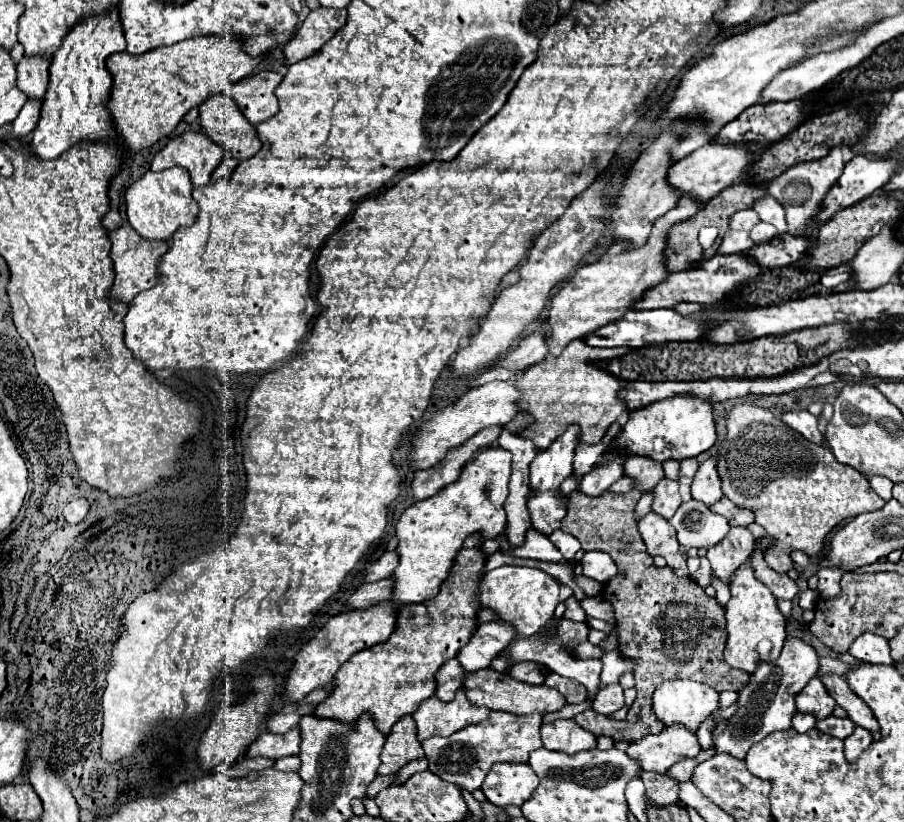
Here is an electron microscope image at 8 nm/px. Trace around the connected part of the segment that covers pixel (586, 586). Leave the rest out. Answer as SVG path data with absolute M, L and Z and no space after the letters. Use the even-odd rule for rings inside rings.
M575 575L574 580L584 590L588 596L598 596L602 594L603 584L586 577L585 575Z

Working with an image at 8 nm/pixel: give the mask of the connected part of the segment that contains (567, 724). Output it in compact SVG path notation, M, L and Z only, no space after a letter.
M556 719L552 723L544 723L540 727L540 735L546 749L568 755L596 747L596 737L582 729L574 719Z

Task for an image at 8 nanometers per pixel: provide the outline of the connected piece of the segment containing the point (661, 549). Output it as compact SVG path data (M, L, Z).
M648 513L642 521L638 521L638 529L642 535L642 541L646 543L646 551L656 557L664 557L668 567L682 577L688 577L688 567L686 567L686 557L680 553L680 543L674 535L674 527L662 519L656 513Z

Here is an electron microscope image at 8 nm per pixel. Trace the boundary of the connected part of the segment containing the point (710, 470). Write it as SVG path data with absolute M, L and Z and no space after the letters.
M714 457L700 465L700 469L694 477L694 483L692 483L692 497L708 507L718 503L724 497L722 489L720 489L720 479L718 479Z

